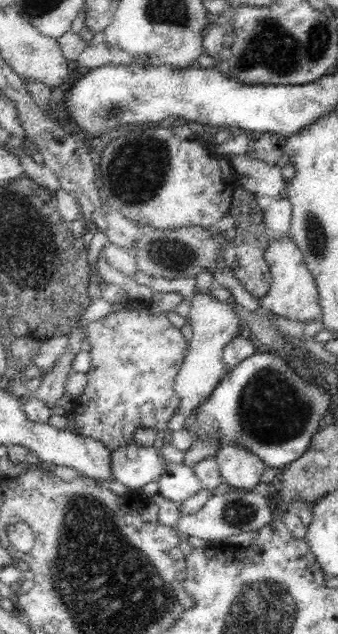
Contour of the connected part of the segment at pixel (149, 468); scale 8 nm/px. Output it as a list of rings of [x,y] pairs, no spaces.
[[[135,442],[123,444],[111,451],[111,475],[132,491],[154,482],[166,472],[168,463],[153,446],[141,446]]]

